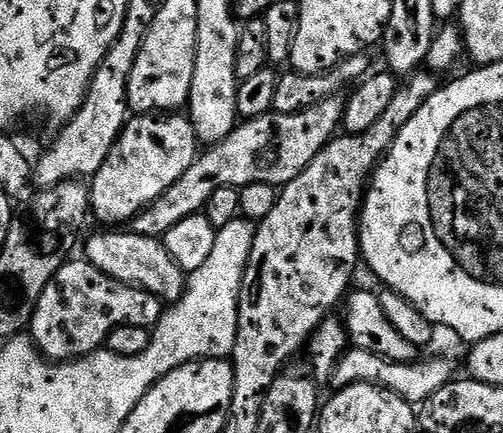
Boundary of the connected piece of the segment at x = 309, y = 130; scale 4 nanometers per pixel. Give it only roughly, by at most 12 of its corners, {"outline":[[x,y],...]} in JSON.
{"outline":[[342,96],[236,125],[130,232],[163,238],[218,188],[282,187],[340,132]]}

